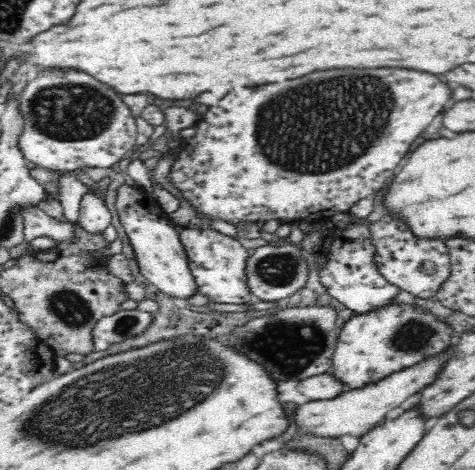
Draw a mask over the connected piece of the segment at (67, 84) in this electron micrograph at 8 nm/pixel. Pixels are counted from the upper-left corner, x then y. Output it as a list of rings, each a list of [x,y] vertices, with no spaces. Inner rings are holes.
[[[44,70],[28,82],[20,96],[26,126],[20,150],[30,164],[50,172],[76,172],[90,168],[112,168],[124,156],[134,154],[136,120],[120,94],[80,70]]]

